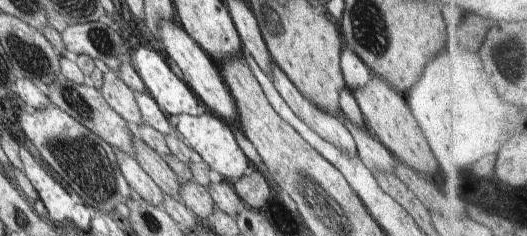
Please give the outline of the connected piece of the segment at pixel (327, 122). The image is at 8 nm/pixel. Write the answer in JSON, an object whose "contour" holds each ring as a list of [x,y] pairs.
{"contour":[[[272,60],[271,66],[271,78],[275,88],[280,92],[283,100],[296,112],[296,115],[326,141],[350,155],[358,156],[356,142],[349,130],[345,128],[339,115],[329,114],[307,100],[275,61]]]}

